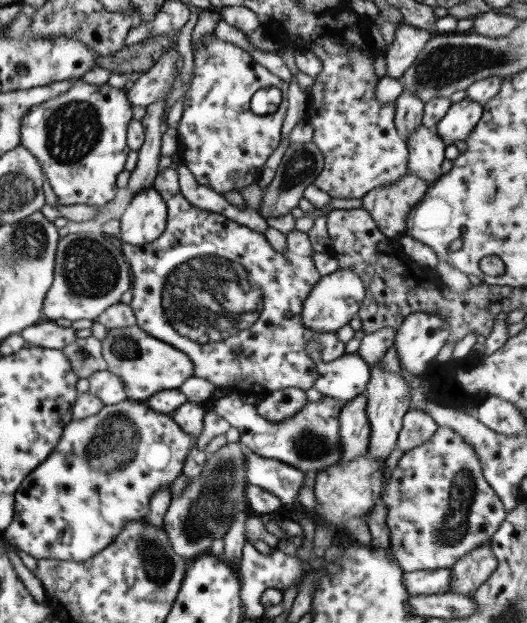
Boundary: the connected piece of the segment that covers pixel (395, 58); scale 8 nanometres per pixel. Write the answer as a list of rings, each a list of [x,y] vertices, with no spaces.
[[[401,21],[395,31],[395,41],[384,53],[386,76],[401,80],[405,71],[411,67],[419,52],[425,48],[432,37],[429,31],[405,25]]]

